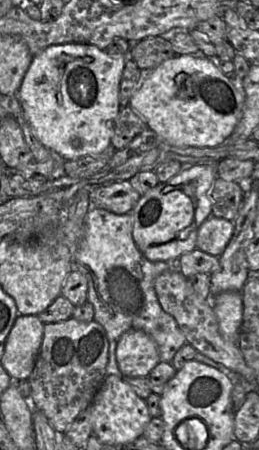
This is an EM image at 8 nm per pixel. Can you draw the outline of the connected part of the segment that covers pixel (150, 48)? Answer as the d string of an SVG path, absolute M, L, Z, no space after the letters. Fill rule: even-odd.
M150 36L132 43L129 56L141 71L150 71L176 56L171 42L163 36Z

